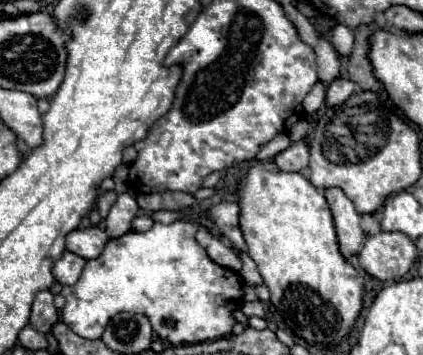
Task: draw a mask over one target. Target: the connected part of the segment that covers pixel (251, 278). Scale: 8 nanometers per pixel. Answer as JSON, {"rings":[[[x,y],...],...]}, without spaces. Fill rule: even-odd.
{"rings":[[[239,252],[239,258],[241,258],[241,262],[243,262],[243,268],[241,268],[243,280],[245,280],[247,284],[251,284],[251,286],[261,284],[261,274],[259,274],[255,262],[249,258],[249,254],[247,254],[247,252]]]}

